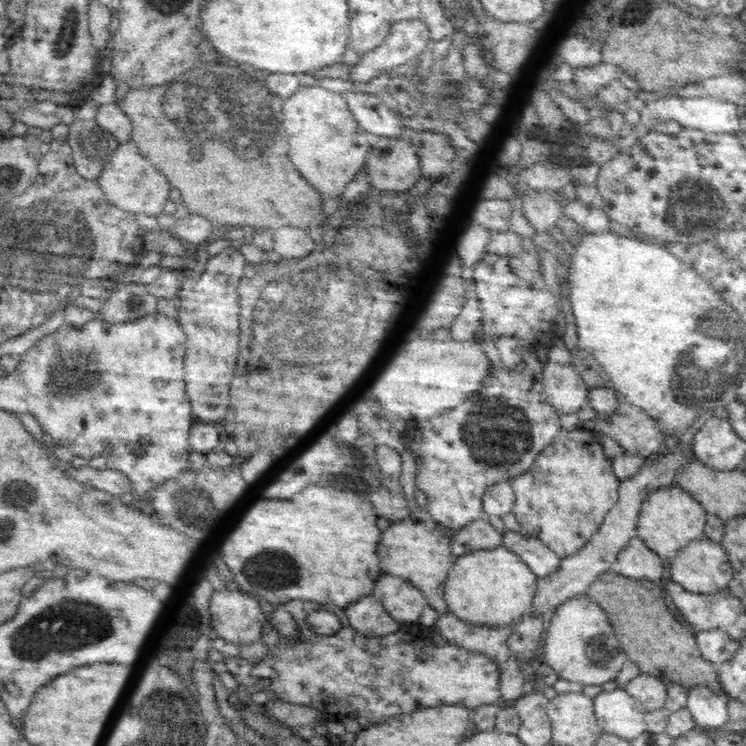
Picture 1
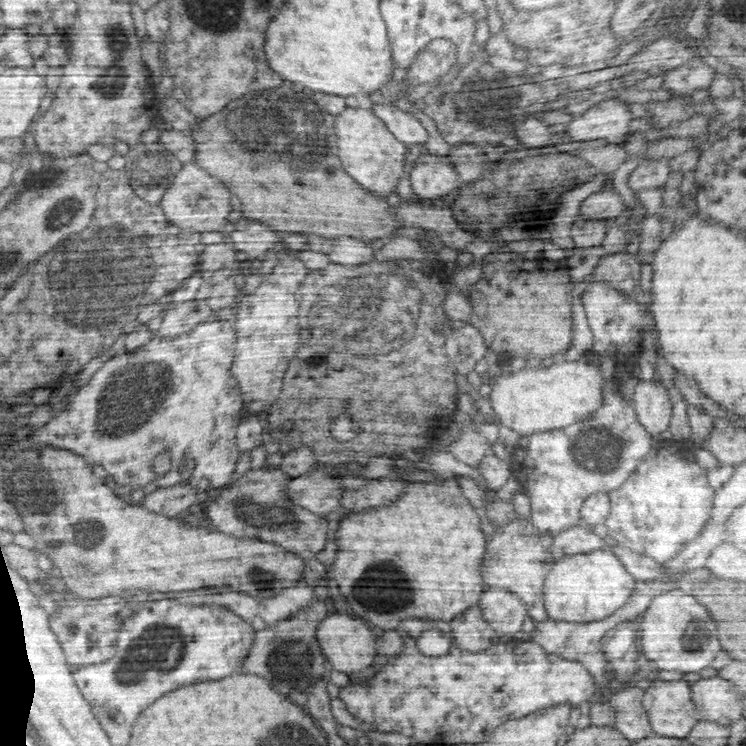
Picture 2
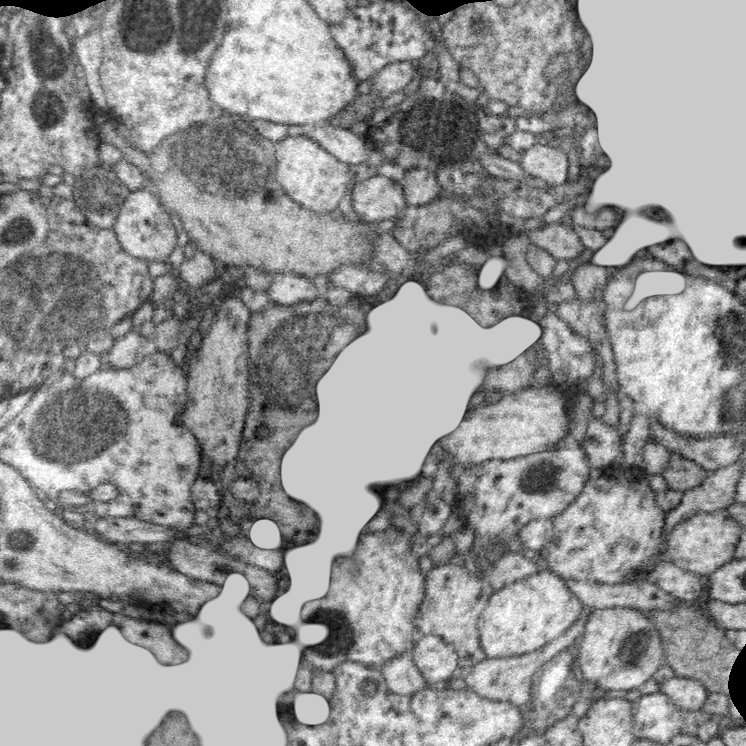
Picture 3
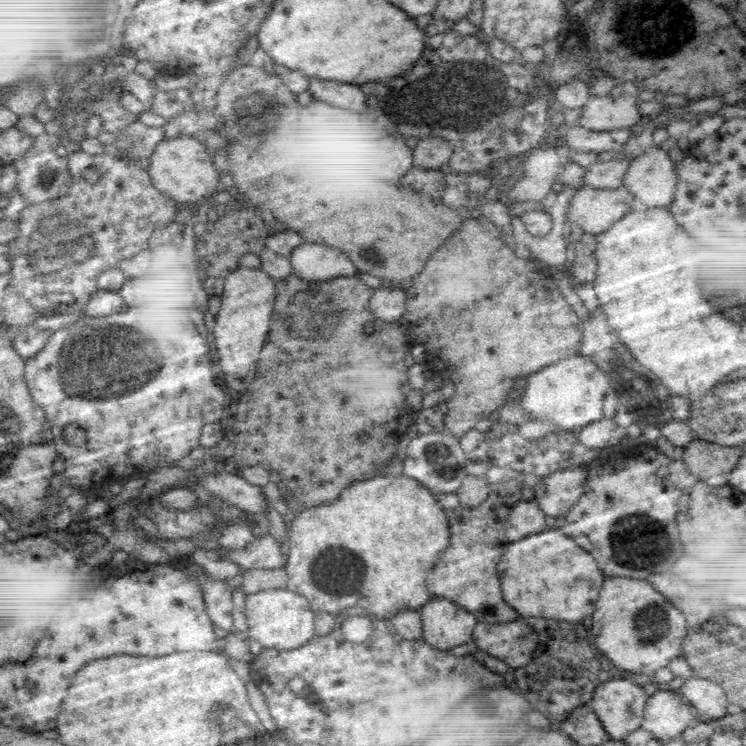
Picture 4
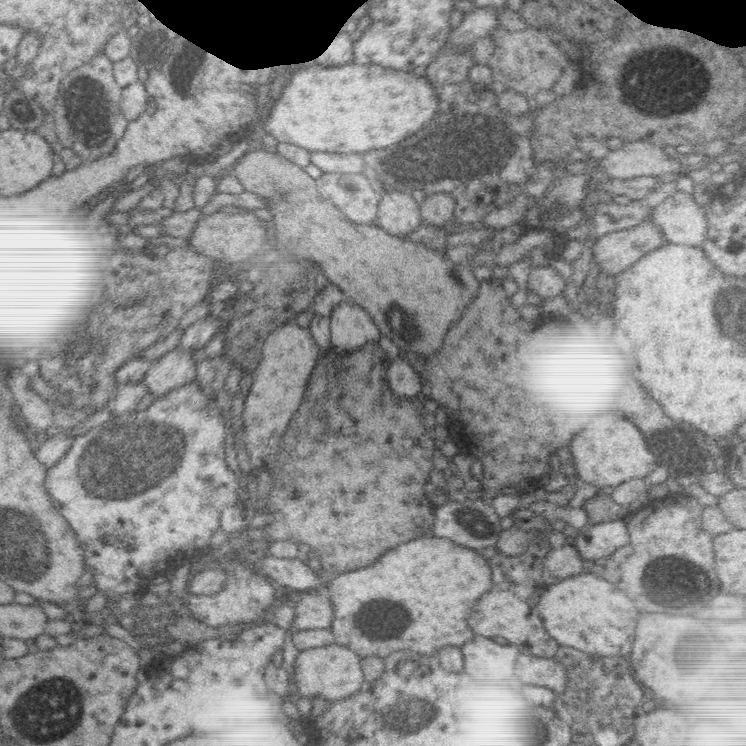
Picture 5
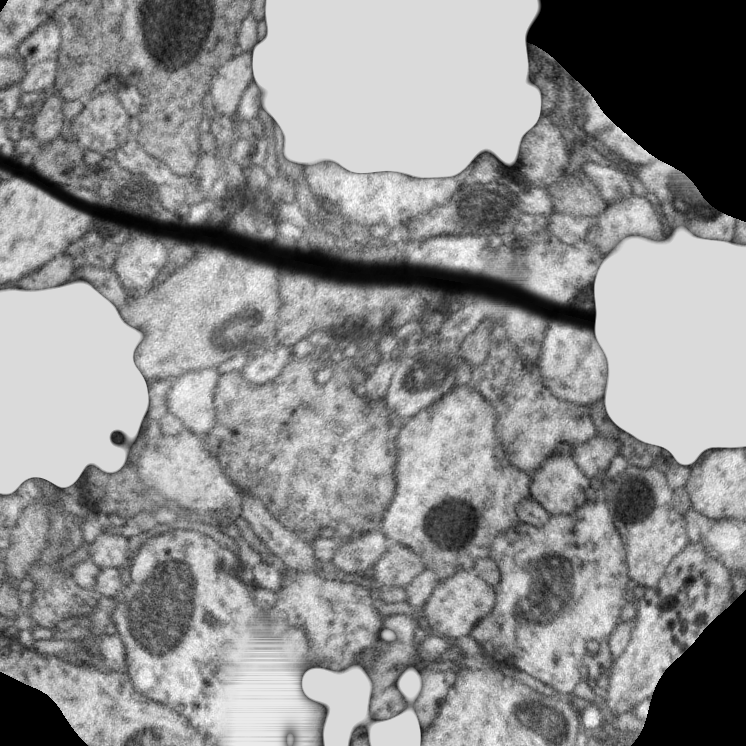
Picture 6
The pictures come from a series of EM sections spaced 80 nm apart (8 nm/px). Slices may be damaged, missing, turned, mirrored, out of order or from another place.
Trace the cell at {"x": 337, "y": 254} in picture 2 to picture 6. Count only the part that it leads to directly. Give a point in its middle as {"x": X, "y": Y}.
{"x": 192, "y": 398}

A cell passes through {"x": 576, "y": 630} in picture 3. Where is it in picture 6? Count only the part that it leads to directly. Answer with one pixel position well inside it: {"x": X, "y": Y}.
{"x": 594, "y": 459}

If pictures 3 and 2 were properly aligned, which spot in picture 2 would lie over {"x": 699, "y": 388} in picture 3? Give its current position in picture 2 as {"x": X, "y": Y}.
{"x": 742, "y": 354}

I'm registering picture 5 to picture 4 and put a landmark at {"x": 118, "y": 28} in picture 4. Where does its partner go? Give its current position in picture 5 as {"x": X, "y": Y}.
{"x": 123, "y": 134}

